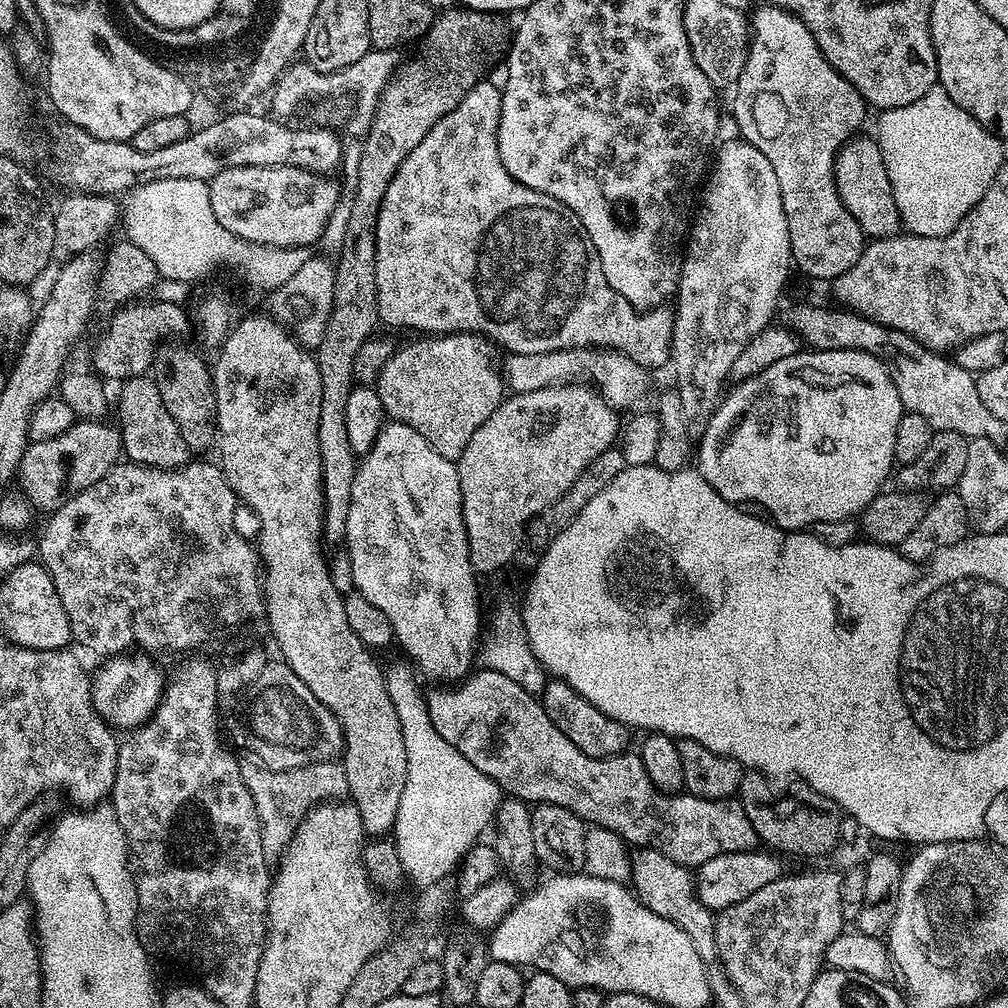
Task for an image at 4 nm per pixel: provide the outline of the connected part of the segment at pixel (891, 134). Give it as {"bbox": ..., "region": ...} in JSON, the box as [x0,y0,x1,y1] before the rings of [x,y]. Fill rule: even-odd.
{"bbox":[875,86,1005,236],"region":[[[939,86],[930,89],[918,102],[910,106],[885,108],[879,113],[875,139],[886,162],[886,174],[890,174],[890,186],[894,190],[894,204],[898,206],[901,225],[914,236],[945,236],[962,222],[962,218],[980,201],[982,194],[994,182],[998,170],[1005,167],[1004,148],[1001,137],[987,132],[977,120],[950,94]]]}

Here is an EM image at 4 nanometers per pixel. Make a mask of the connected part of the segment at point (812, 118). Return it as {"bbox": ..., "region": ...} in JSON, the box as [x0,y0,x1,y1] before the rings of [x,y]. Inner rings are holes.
{"bbox":[730,2,866,282],"region":[[[768,2],[765,8],[758,9],[750,16],[748,57],[742,74],[736,79],[736,97],[730,107],[731,116],[737,120],[740,127],[741,137],[762,150],[762,154],[766,154],[770,166],[774,166],[774,174],[778,174],[778,186],[784,184],[782,206],[786,210],[786,226],[790,230],[790,246],[795,267],[800,267],[806,275],[825,282],[831,282],[846,274],[846,270],[850,270],[850,266],[858,262],[866,243],[864,231],[858,226],[850,210],[846,210],[836,188],[828,188],[828,132],[848,132],[848,128],[855,128],[860,132],[865,127],[864,108],[866,109],[866,102],[860,97],[858,90],[853,85],[848,88],[850,82],[840,84],[836,75],[832,76],[834,71],[808,27],[794,13]],[[752,92],[768,92],[768,96],[776,92],[776,96],[784,96],[784,104],[788,104],[788,112],[792,112],[792,128],[828,128],[828,132],[792,132],[792,128],[788,128],[788,132],[780,136],[776,152],[772,152],[772,144],[768,144],[764,136],[752,136]]]}

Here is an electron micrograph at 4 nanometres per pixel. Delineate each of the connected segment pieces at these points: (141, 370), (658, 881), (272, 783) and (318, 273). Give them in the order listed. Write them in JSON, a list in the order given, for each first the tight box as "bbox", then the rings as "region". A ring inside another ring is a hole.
[{"bbox":[91,299,190,382],"region":[[[149,299],[149,304],[132,302],[120,306],[108,320],[104,333],[96,340],[96,349],[92,352],[91,367],[97,376],[105,381],[123,382],[132,376],[143,376],[152,367],[152,359],[161,344],[180,338],[184,331],[189,331],[190,316],[181,305],[171,304],[165,300]]]},{"bbox":[630,848,717,965],"region":[[[642,848],[633,851],[630,856],[631,879],[630,884],[636,897],[642,901],[654,914],[674,922],[686,934],[690,934],[690,942],[694,942],[694,950],[698,950],[705,965],[717,963],[716,954],[716,916],[712,909],[703,904],[696,896],[696,882],[693,873],[684,865],[666,858],[653,848]]]},{"bbox":[243,760,349,826],"region":[[[315,760],[301,768],[291,768],[285,772],[275,772],[273,768],[255,766],[243,769],[244,781],[254,798],[256,813],[261,822],[268,820],[289,820],[295,826],[303,820],[307,812],[317,804],[335,801],[349,795],[346,770],[343,763],[331,760]]]},{"bbox":[271,254,336,350],"region":[[[316,254],[298,274],[293,274],[271,297],[271,315],[279,320],[302,347],[315,350],[326,335],[326,322],[334,306],[334,286],[336,285],[336,265],[331,259]],[[321,256],[321,257],[320,257]]]}]

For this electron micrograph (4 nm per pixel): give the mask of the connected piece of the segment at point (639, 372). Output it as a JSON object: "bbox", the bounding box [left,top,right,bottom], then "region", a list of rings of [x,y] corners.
{"bbox":[502,348,649,410],"region":[[[571,348],[561,352],[546,354],[518,354],[513,352],[505,355],[502,363],[502,375],[507,387],[513,393],[533,392],[543,388],[553,388],[556,384],[575,384],[587,382],[595,387],[600,397],[610,407],[623,410],[640,404],[648,396],[649,369],[634,362],[625,352],[613,352],[598,348]]]}

